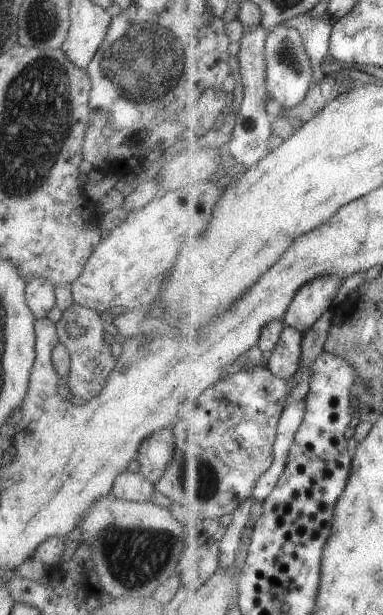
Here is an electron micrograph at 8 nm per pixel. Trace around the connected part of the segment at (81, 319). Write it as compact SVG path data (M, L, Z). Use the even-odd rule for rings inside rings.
M73 304L62 312L60 320L54 325L58 342L68 350L70 355L70 367L65 386L70 391L70 398L76 402L84 402L92 397L96 397L106 384L106 379L114 368L114 355L110 353L110 347L104 342L102 337L105 332L105 325L102 319L100 319L98 312L77 304ZM70 322L84 329L84 332L74 337L69 336L66 324Z

